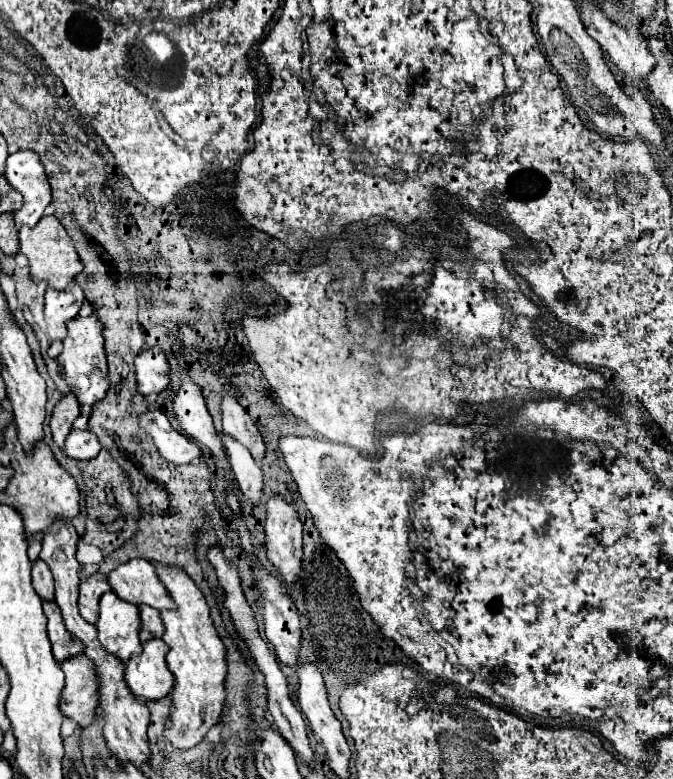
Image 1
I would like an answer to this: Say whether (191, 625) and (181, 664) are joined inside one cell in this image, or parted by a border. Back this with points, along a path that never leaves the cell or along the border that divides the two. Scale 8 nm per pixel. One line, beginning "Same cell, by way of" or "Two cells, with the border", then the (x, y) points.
Same cell, by way of (190, 647)

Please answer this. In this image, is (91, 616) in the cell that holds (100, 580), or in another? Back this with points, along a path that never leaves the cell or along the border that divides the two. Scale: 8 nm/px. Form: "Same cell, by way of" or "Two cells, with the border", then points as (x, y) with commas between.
Same cell, by way of (89, 592)

